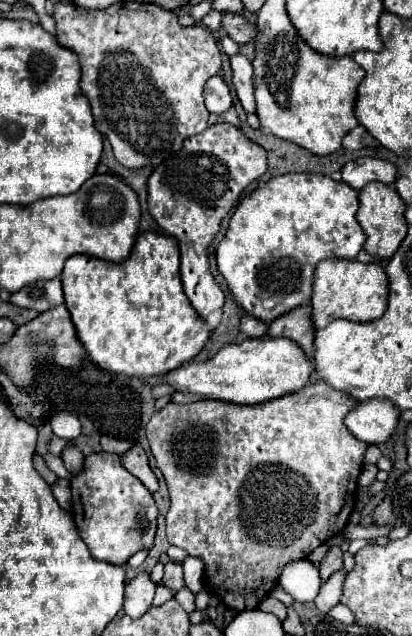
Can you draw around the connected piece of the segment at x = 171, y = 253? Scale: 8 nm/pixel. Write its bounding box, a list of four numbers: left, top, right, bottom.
[61,234,211,376]

